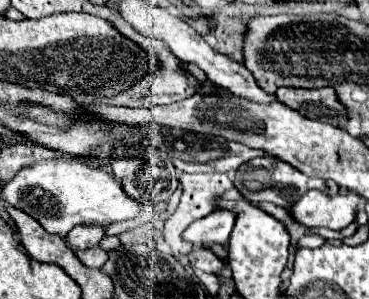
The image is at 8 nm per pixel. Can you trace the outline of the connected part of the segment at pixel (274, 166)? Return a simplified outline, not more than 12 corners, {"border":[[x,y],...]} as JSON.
{"border":[[256,158],[234,174],[248,202],[288,208],[308,190],[328,194],[280,158]]}

